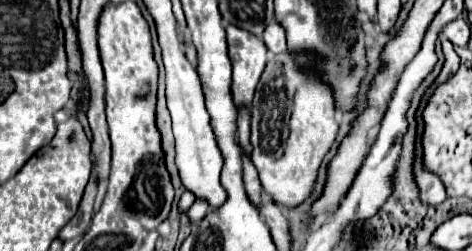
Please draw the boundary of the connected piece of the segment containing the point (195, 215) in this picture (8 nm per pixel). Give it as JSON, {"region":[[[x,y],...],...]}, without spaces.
{"region":[[[197,199],[197,201],[191,205],[191,209],[187,211],[189,223],[191,223],[191,225],[197,225],[207,213],[209,213],[209,205],[207,205],[203,199]]]}

